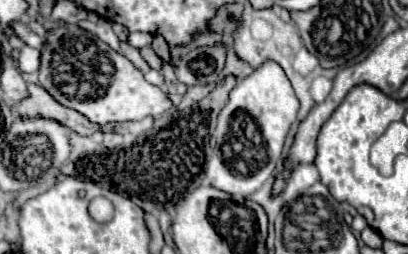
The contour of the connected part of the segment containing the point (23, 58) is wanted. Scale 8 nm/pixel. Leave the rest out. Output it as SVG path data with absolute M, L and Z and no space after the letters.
M26 45L20 51L18 63L20 63L20 71L24 71L24 73L36 73L36 71L40 71L40 51Z

